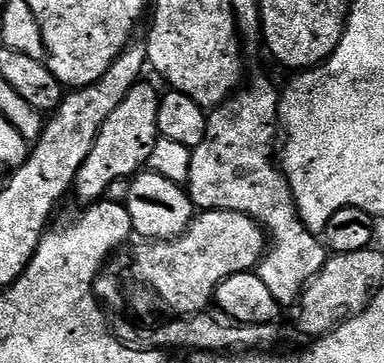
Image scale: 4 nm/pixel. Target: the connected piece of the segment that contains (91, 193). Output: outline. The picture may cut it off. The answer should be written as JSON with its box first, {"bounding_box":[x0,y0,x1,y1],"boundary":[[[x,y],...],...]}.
{"bounding_box":[72,84,160,203],"boundary":[[[146,84],[134,85],[132,91],[128,91],[128,99],[124,99],[124,103],[120,103],[120,107],[108,115],[108,123],[104,123],[88,159],[76,175],[72,186],[73,196],[87,203],[101,201],[114,180],[133,178],[147,164],[159,139],[156,115],[160,93]]]}

